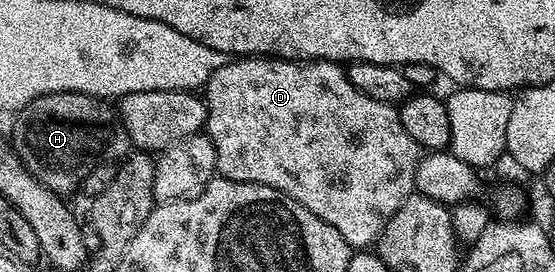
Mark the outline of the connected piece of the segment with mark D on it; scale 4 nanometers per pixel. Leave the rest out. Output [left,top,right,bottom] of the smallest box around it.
[204,58,420,250]

